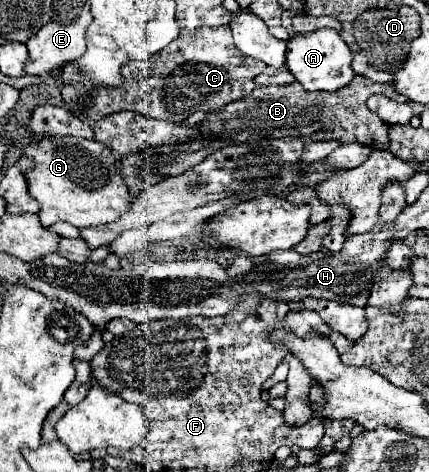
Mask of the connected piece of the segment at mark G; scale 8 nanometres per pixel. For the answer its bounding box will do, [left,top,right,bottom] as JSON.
[20,137,130,227]

